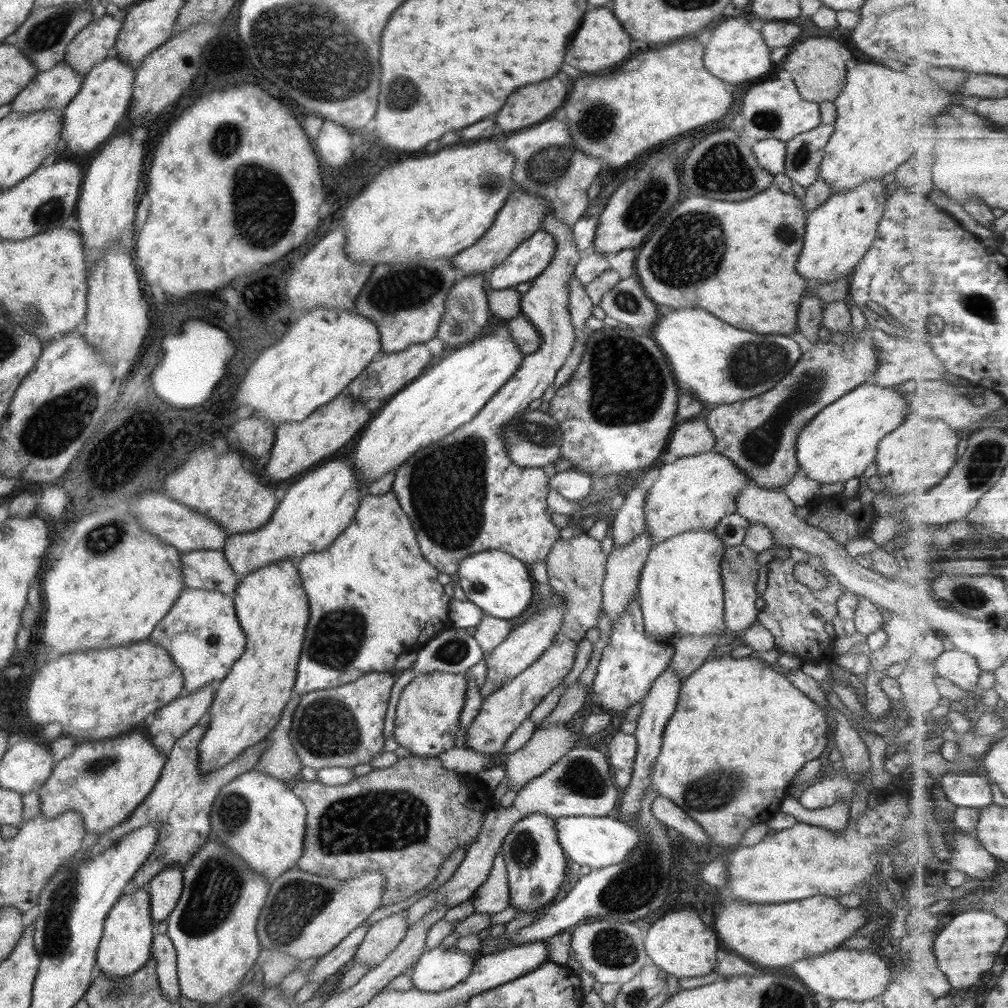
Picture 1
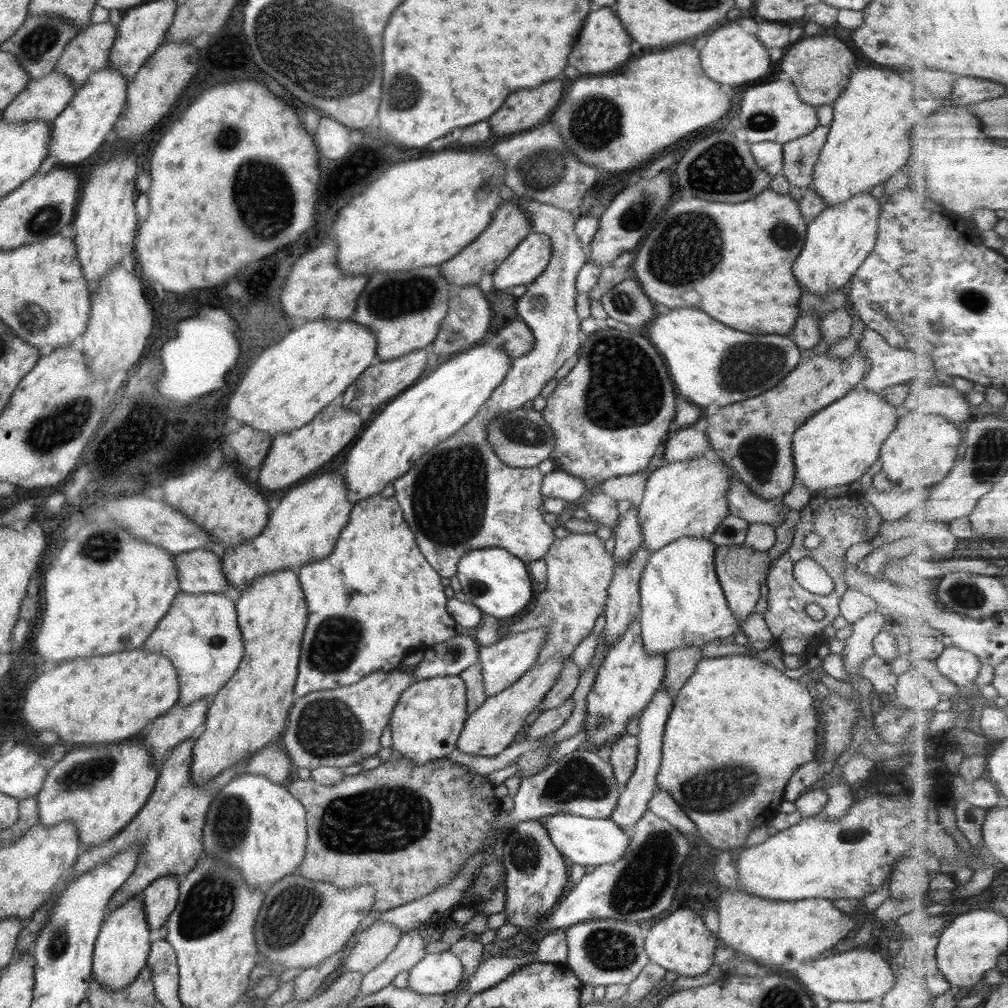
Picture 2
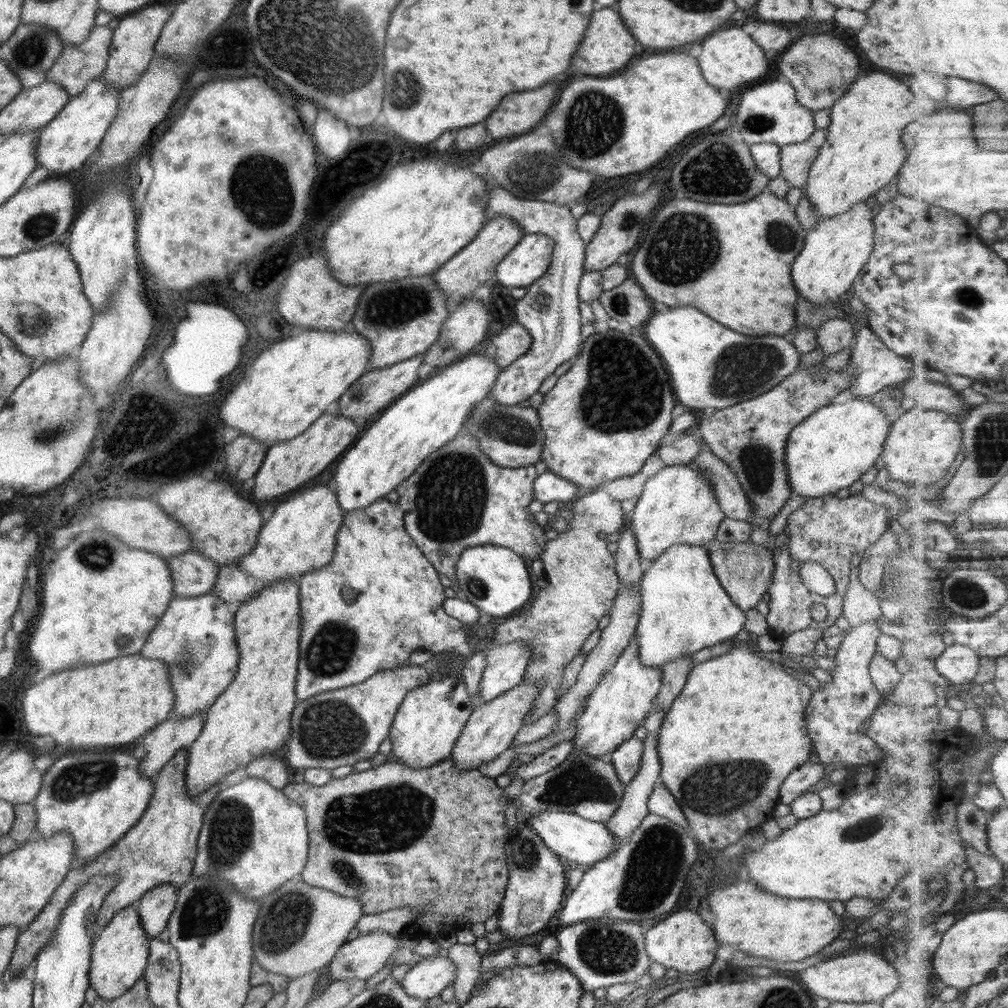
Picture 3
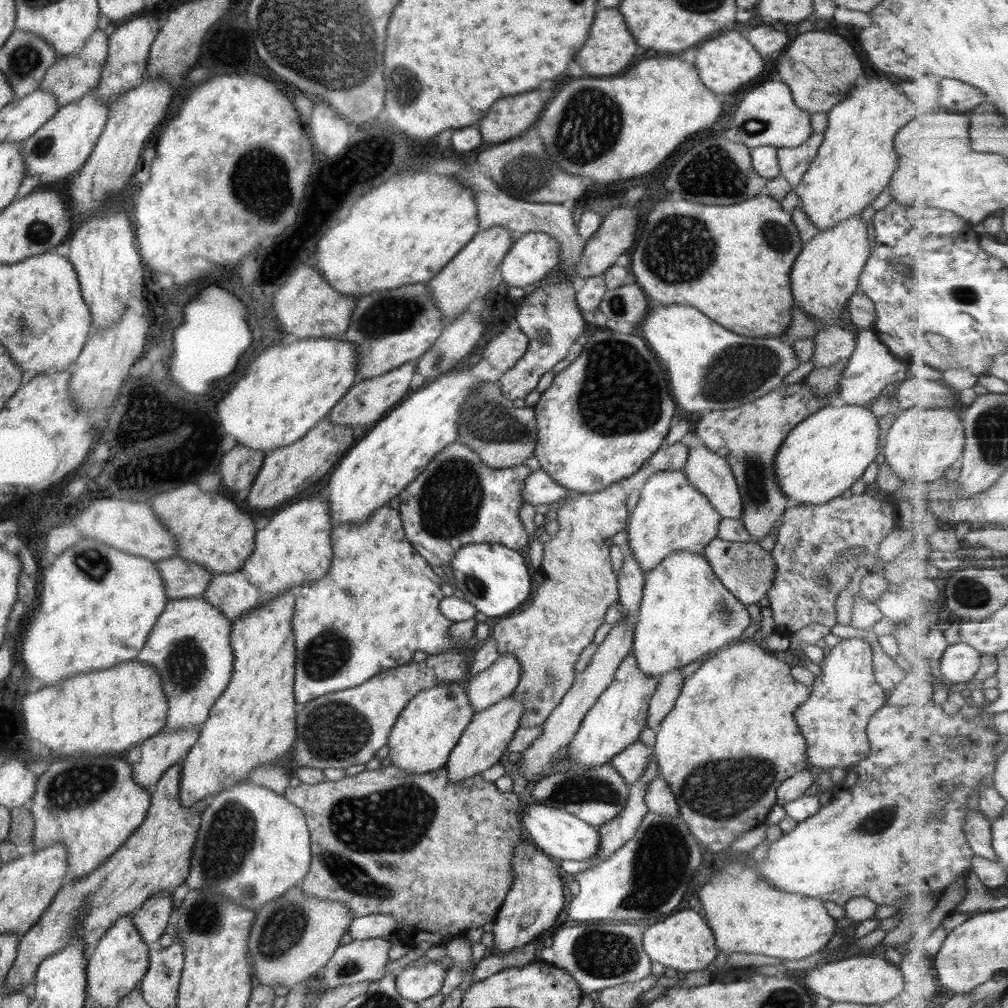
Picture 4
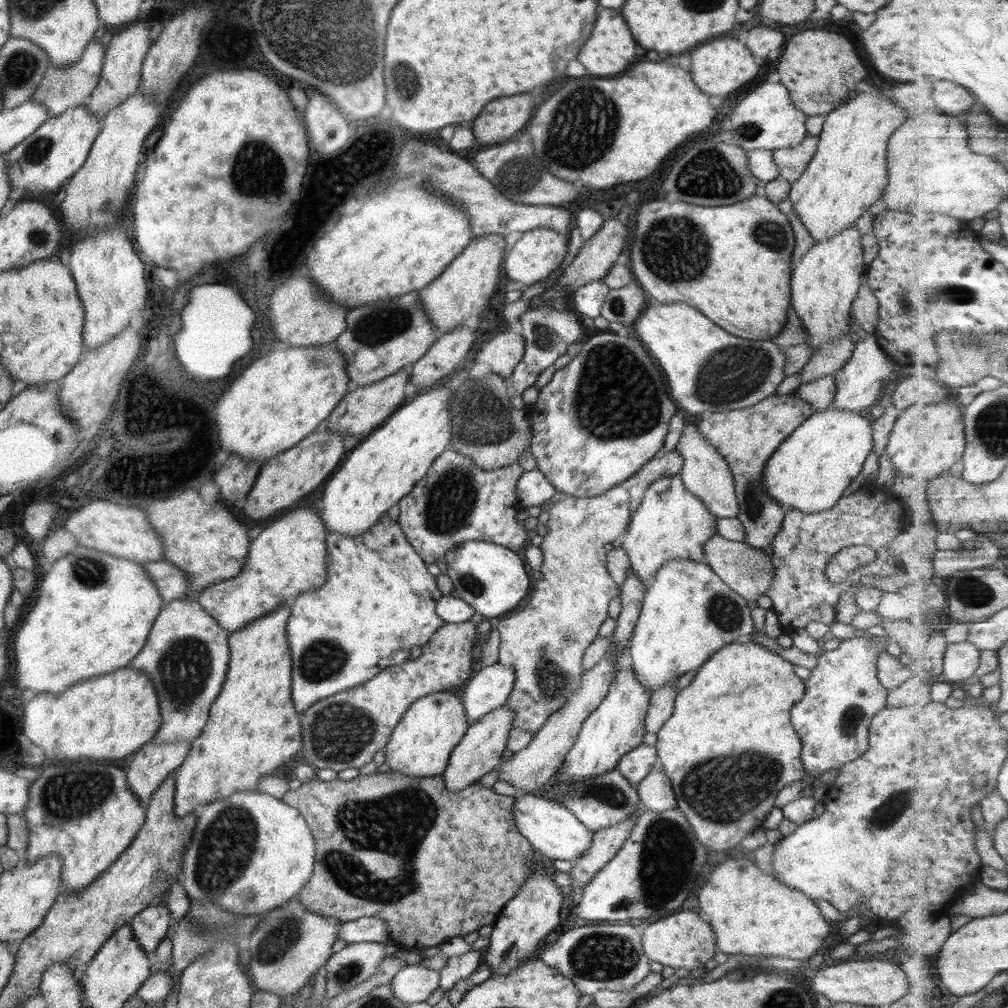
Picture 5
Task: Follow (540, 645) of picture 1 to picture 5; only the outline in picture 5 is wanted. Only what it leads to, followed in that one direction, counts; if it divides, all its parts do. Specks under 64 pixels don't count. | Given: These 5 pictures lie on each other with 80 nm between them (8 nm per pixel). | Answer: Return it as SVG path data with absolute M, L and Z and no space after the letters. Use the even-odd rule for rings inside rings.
M494 663L475 672L462 688L462 703L468 725L504 705L512 693L516 675L514 669Z

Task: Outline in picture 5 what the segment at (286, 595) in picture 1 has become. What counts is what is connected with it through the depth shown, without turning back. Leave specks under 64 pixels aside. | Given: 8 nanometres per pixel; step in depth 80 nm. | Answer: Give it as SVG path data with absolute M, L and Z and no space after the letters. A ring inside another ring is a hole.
M286 601L276 610L249 622L242 630L230 633L230 662L222 690L210 707L206 727L191 742L186 758L174 772L174 812L177 816L186 816L235 792L257 790L263 776L272 774L302 750L300 714L292 703L292 656L286 630L291 606L292 601Z

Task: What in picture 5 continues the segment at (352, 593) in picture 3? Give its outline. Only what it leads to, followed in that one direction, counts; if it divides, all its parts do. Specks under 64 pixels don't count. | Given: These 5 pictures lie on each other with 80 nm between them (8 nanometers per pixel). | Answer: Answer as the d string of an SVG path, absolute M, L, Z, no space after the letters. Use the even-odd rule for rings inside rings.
M387 512L382 514L378 522L364 534L349 536L349 534L330 532L326 535L326 538L326 564L328 573L326 582L324 582L320 588L301 591L301 593L292 600L290 616L286 623L287 641L292 656L292 703L294 703L295 711L298 714L301 714L308 706L312 706L312 704L324 698L368 682L368 680L380 674L380 672L388 668L388 666L396 666L397 664L406 662L406 660L411 658L411 648L414 648L414 646L420 646L422 648L425 644L428 644L430 637L436 632L436 629L439 629L440 626L446 623L435 611L437 600L442 596L442 593L436 586L435 577L431 573L428 573L428 569L426 569L427 563L420 558L415 548L410 546L398 521L390 519Z

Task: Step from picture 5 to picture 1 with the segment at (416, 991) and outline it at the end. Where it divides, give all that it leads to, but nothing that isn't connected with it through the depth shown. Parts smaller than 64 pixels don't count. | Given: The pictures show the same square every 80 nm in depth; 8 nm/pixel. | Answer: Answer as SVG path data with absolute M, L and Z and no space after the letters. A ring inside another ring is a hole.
M442 945L424 951L412 971L413 988L428 993L448 990L472 972L475 959Z

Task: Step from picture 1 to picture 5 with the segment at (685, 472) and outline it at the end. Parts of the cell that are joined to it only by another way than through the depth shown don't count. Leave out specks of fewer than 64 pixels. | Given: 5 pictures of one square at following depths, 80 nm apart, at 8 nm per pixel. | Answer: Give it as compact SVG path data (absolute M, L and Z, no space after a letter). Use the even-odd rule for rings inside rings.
M665 476L646 489L642 502L634 513L621 546L628 555L631 571L647 586L657 570L673 558L703 562L704 543L716 533L714 516L697 496L683 485L681 476Z

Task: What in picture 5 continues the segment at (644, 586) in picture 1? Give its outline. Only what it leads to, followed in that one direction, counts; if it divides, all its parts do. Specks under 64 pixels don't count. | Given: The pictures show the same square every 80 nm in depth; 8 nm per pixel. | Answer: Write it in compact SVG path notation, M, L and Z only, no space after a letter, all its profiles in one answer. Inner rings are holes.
M683 558L669 560L657 570L645 591L639 619L626 648L626 661L632 666L636 680L642 682L642 687L646 687L648 691L656 692L666 682L676 681L690 671L698 671L720 647L746 641L754 633L750 602L726 586L704 561Z

